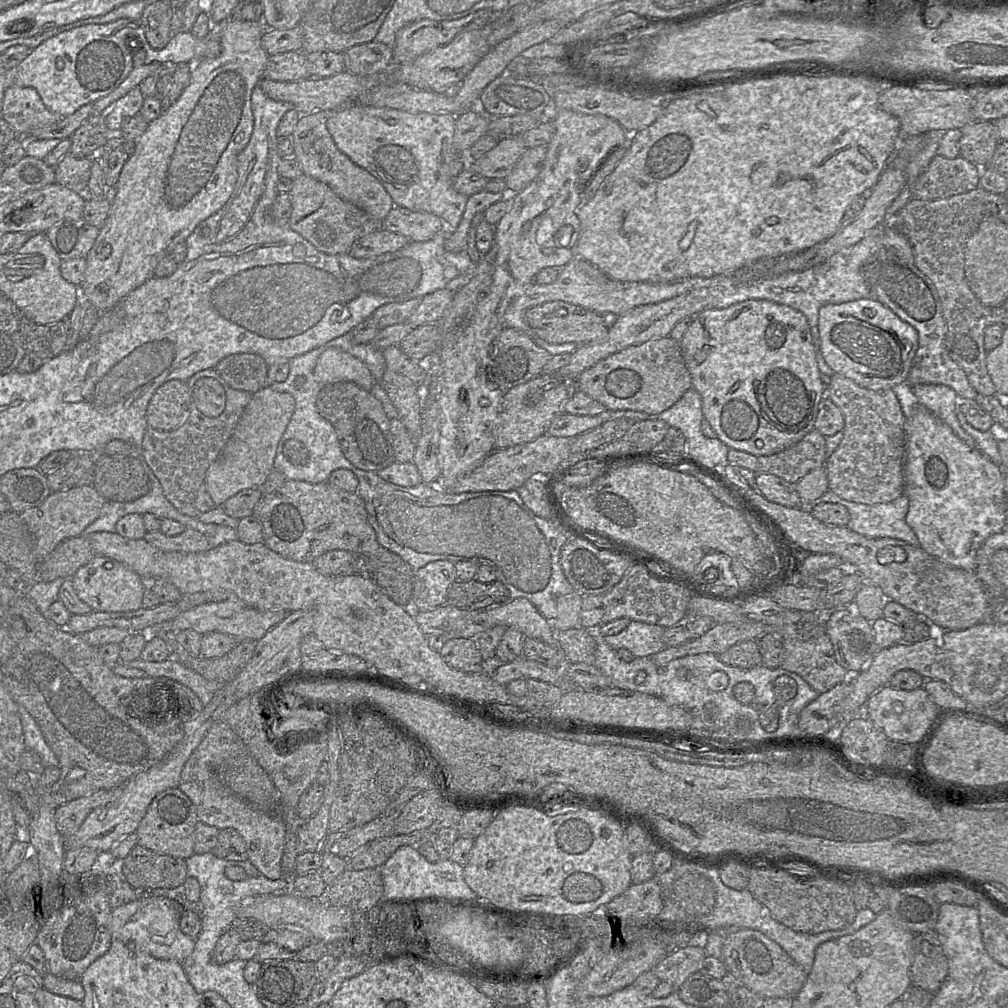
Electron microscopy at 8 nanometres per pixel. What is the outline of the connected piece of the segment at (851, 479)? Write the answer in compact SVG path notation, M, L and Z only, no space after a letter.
M834 373L826 387L826 398L842 411L845 418L843 440L825 462L829 490L849 502L876 505L891 502L905 494L904 461L906 452L905 415L893 389L871 390Z

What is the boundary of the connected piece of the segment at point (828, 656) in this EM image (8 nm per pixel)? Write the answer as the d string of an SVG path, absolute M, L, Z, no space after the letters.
M828 635L809 641L783 640L783 643L784 659L780 667L798 674L818 693L848 682L850 674L836 661Z

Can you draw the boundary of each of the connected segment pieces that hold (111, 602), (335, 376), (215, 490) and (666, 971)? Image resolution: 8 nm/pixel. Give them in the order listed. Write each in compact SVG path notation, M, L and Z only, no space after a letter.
M94 555L72 576L71 583L79 599L88 604L94 612L126 613L143 609L144 587L141 577L111 558Z
M329 348L318 357L314 377L323 385L336 382L353 382L369 391L375 379L369 368L359 359L338 348Z
M266 386L256 393L244 412L223 450L209 467L205 486L215 507L247 488L260 488L274 469L279 442L295 410L295 400L287 392L278 392Z
M699 945L680 948L661 960L653 972L660 981L677 990L691 975L700 971L707 956Z

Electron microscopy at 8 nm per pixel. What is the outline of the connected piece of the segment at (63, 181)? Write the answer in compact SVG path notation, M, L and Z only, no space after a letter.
M66 154L55 167L55 182L85 195L92 163L93 157Z

